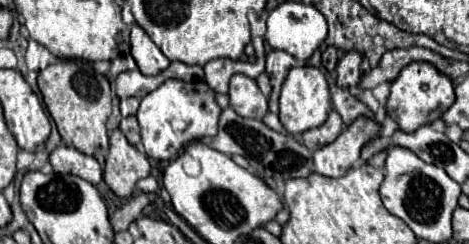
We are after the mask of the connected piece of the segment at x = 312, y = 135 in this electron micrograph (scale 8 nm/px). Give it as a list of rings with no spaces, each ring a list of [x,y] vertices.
[[[331,111],[327,121],[321,125],[321,127],[315,127],[315,129],[309,129],[301,135],[301,141],[305,147],[309,147],[311,151],[327,145],[327,143],[333,143],[337,139],[337,135],[341,133],[343,129],[343,121],[341,121],[341,115],[337,111]]]

